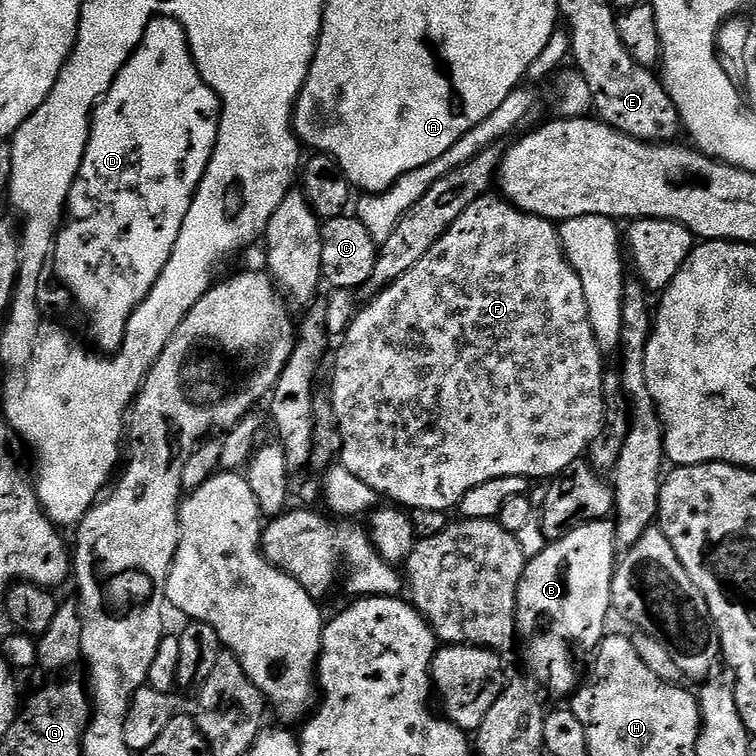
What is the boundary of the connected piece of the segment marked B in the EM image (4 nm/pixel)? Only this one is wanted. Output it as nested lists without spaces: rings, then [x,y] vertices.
[[[611,519],[595,520],[586,526],[578,526],[570,534],[544,547],[548,548],[542,549],[533,560],[531,557],[525,563],[524,577],[518,586],[516,631],[519,643],[524,643],[524,660],[532,667],[531,675],[541,685],[544,683],[554,695],[568,698],[578,688],[576,668],[572,665],[572,648],[595,649],[606,635],[604,623],[608,620],[608,612],[610,616],[613,611],[612,579],[618,563],[616,525]]]

